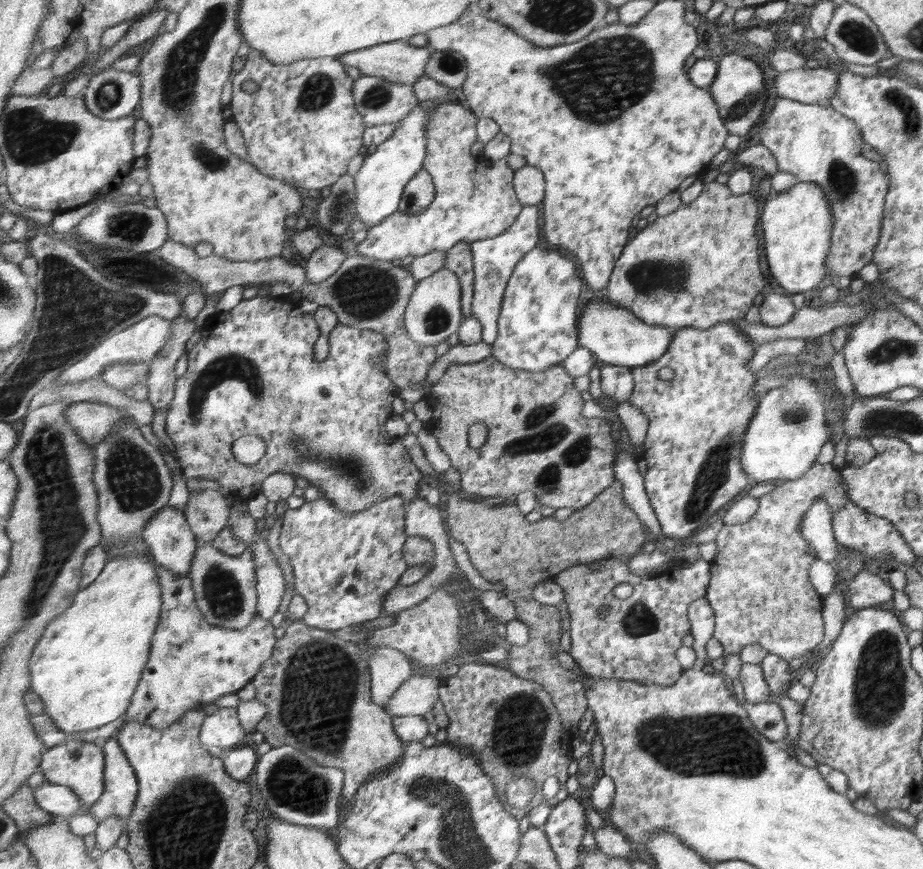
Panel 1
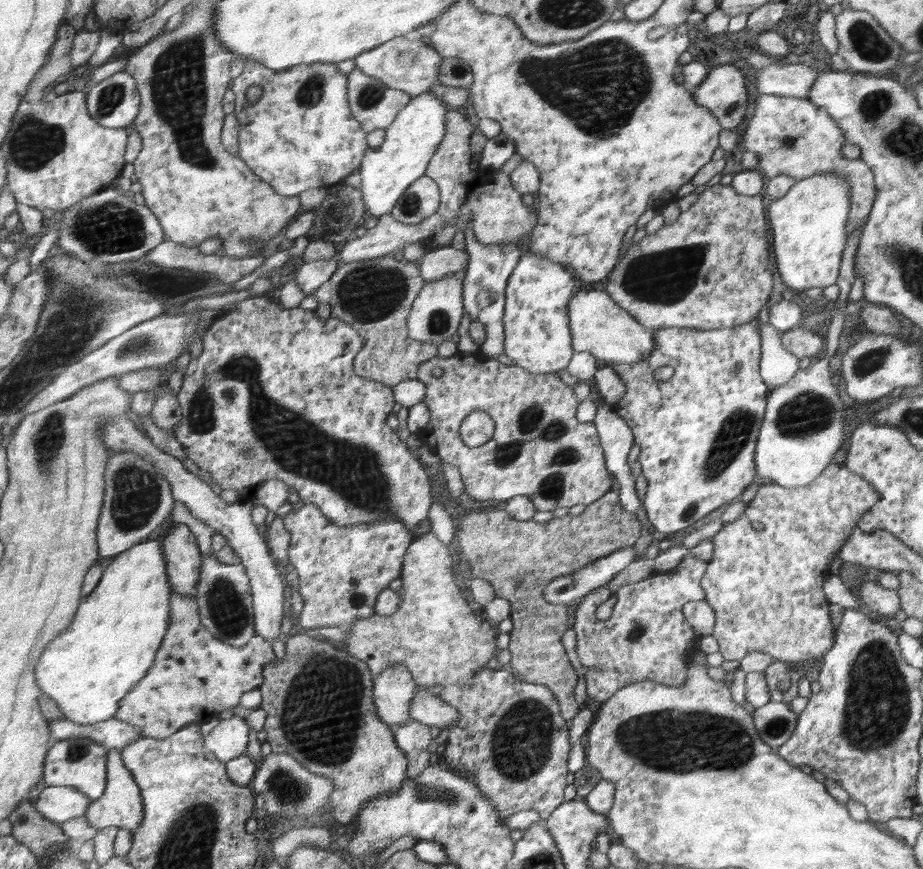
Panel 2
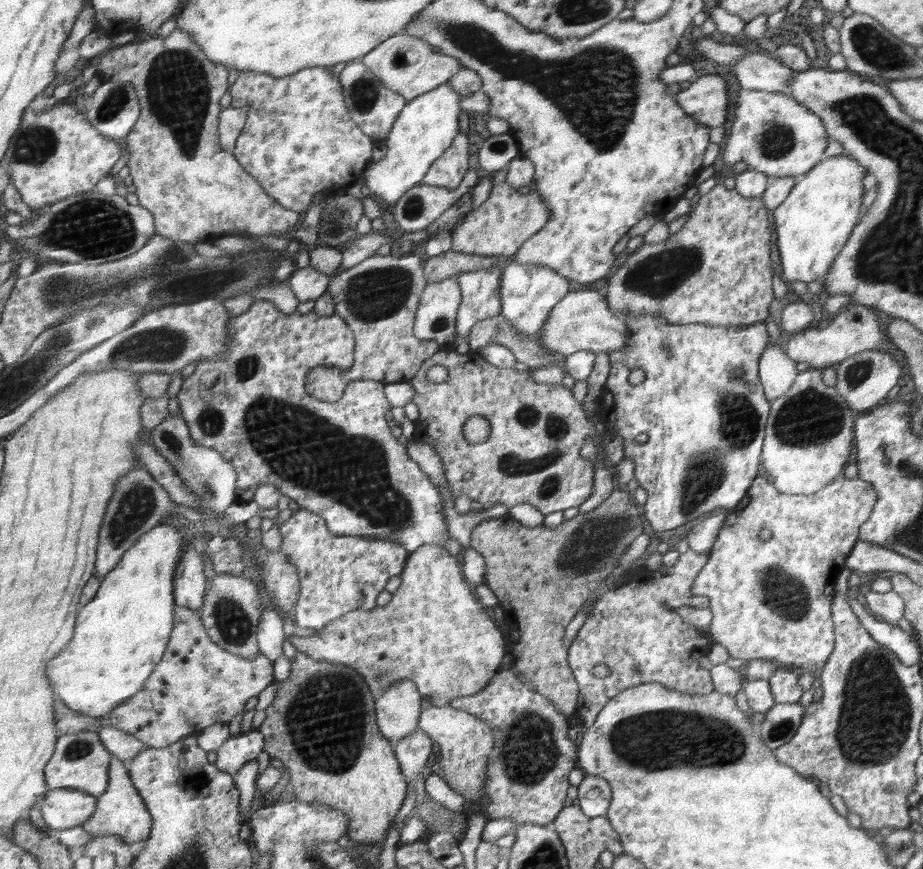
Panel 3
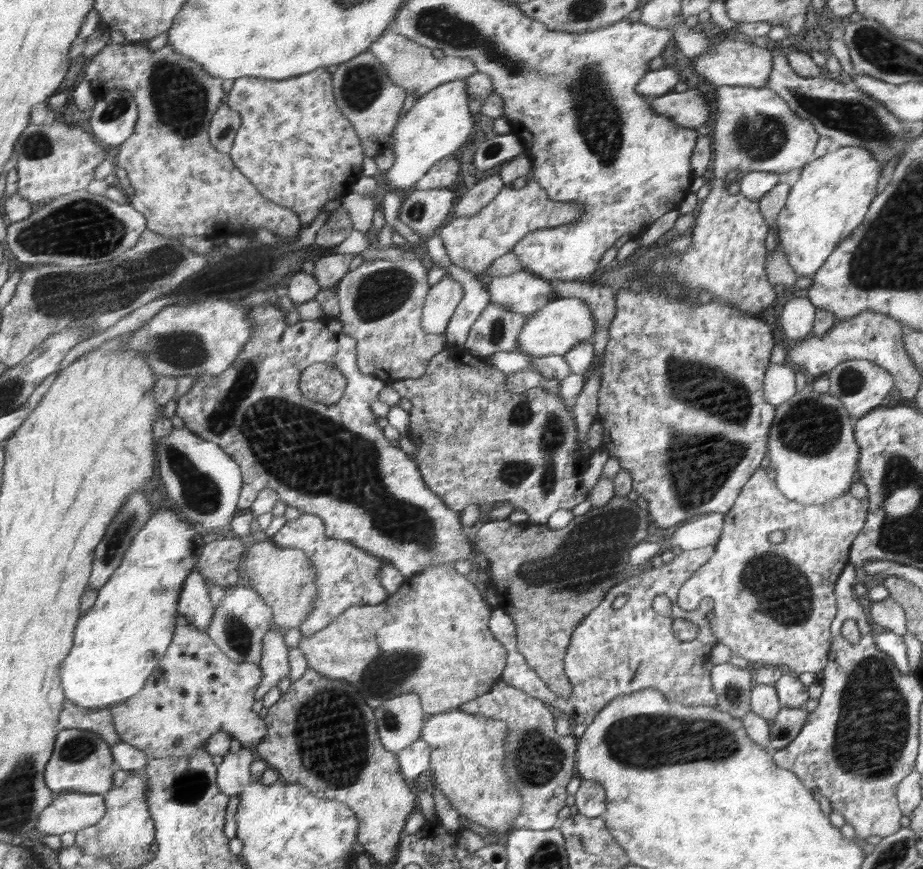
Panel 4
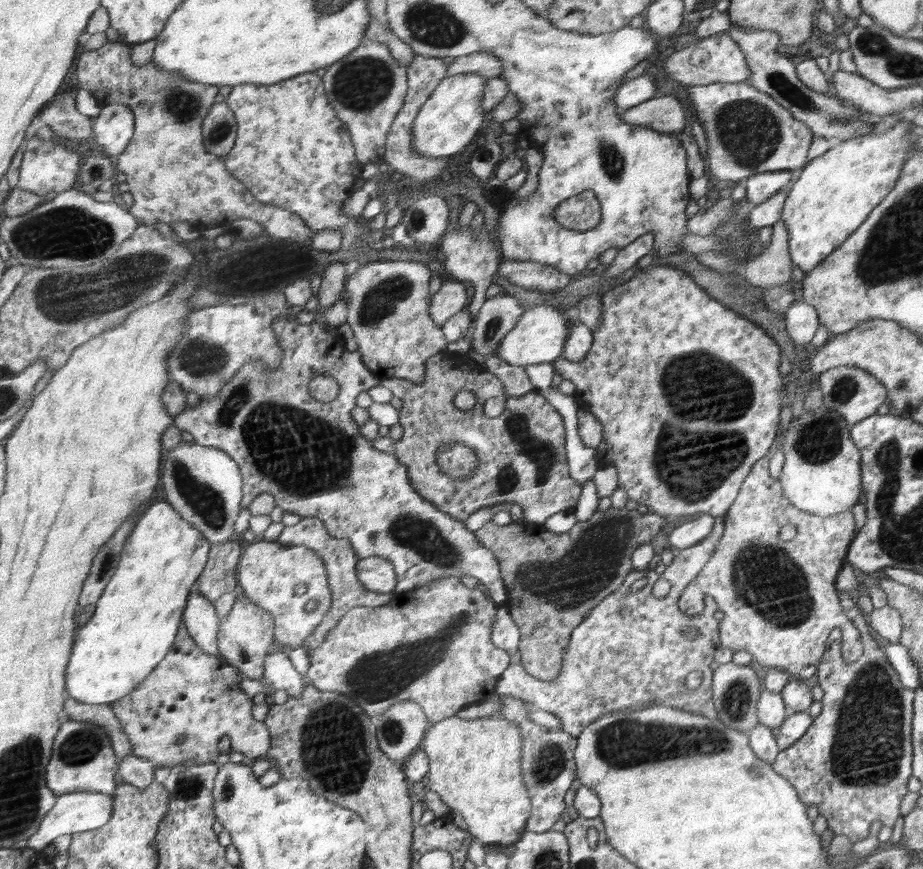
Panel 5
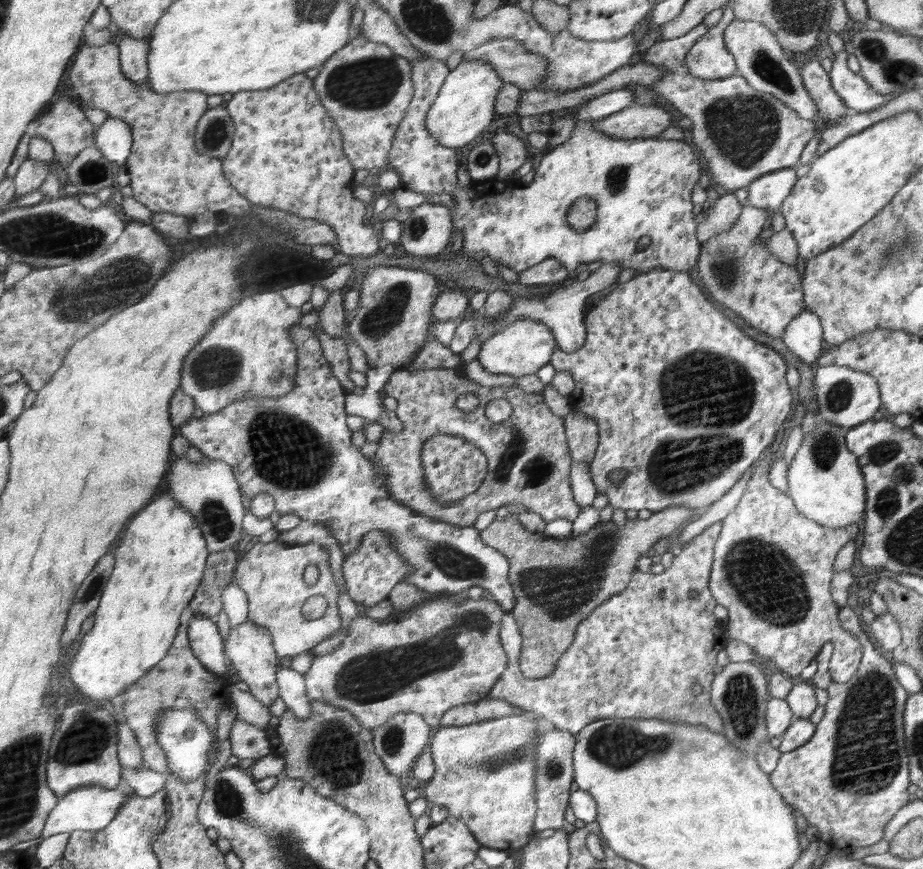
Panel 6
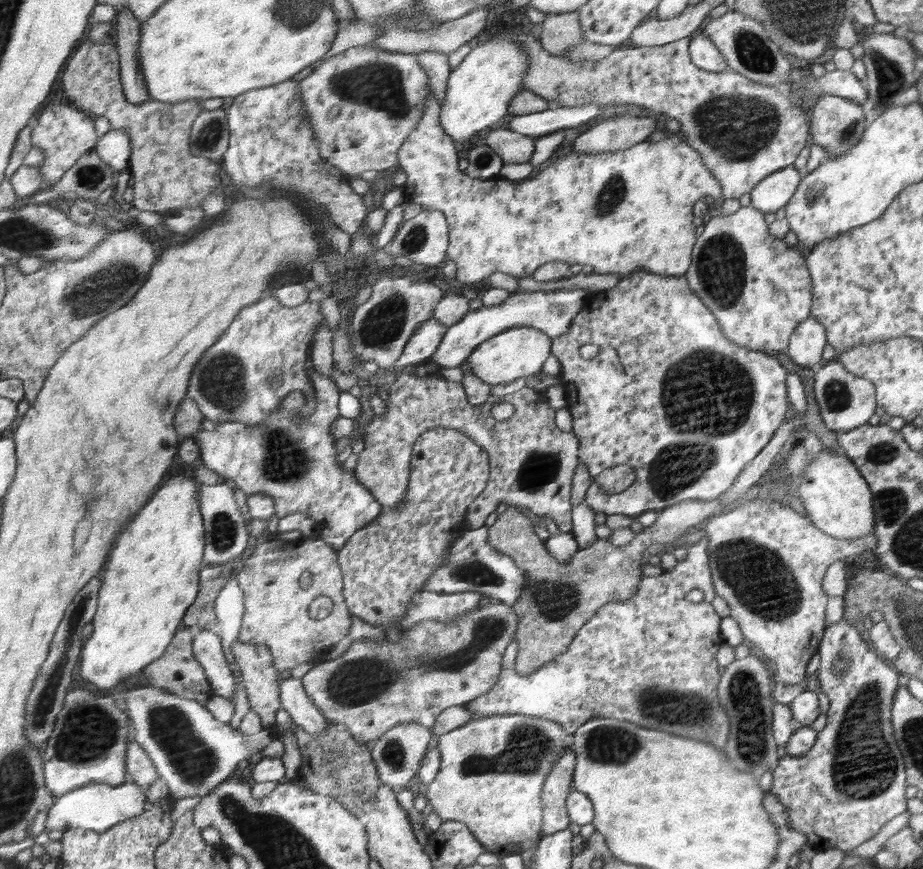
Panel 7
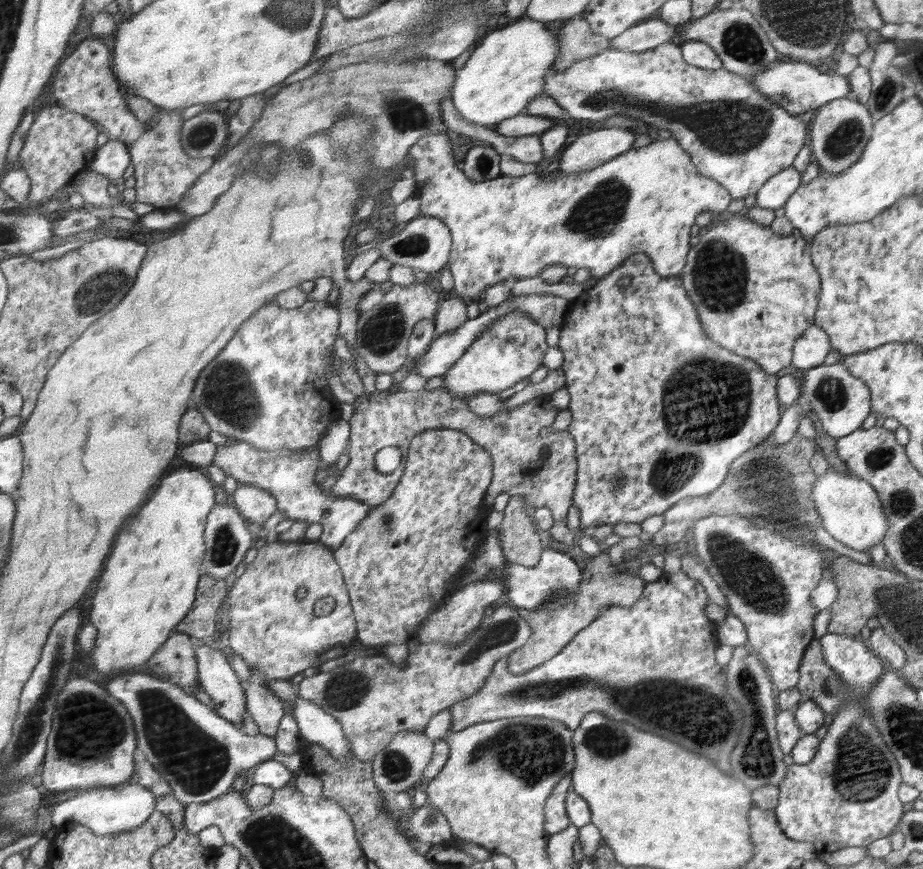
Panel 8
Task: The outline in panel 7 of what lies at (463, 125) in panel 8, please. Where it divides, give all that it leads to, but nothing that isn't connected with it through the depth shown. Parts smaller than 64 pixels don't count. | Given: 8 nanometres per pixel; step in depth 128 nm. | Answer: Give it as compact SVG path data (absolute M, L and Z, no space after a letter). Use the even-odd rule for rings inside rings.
M414 52L418 57L420 66L426 71L429 78L429 87L438 99L440 106L444 105L444 92L446 92L447 80L451 73L450 65L448 65L448 55L441 52ZM506 128L488 132L487 145L506 164L528 163L535 152L535 138Z

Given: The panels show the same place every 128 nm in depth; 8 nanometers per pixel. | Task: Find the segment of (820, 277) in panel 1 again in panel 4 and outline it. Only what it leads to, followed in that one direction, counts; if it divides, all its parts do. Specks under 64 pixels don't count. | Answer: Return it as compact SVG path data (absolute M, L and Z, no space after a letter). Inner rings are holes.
M849 146L836 147L834 151L817 158L801 170L799 179L791 189L775 227L779 232L779 240L788 262L798 276L811 277L814 273L818 273L832 252L863 224L872 200L877 197L876 186L878 186L880 170L882 170L880 165L868 149Z

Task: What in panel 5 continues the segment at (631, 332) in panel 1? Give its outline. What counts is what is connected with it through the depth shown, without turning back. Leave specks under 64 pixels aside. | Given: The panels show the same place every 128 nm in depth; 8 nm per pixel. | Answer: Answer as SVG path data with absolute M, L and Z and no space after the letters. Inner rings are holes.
M542 305L528 309L520 316L514 330L506 334L506 338L492 353L497 354L504 363L520 367L557 361L571 336L572 322L575 321L573 317L576 317L574 310L562 312L552 306Z

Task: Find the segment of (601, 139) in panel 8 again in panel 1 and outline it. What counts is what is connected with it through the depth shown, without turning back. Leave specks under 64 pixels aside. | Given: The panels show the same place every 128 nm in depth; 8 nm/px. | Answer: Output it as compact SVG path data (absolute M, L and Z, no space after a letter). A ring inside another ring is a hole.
M729 54L717 64L716 78L709 84L708 90L715 96L716 104L719 107L719 114L723 117L723 122L732 134L744 136L750 132L752 126L758 124L764 104L766 104L766 82L762 76L762 70L758 68L756 62L748 60L747 57L738 54Z

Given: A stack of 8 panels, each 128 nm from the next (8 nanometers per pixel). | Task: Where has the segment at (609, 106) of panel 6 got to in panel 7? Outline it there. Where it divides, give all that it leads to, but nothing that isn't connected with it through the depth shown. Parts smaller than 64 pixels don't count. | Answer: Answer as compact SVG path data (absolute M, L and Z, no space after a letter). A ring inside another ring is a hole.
M596 103L582 106L562 106L534 114L513 117L508 128L527 137L541 137L557 130L574 129L592 118L604 114L604 108Z

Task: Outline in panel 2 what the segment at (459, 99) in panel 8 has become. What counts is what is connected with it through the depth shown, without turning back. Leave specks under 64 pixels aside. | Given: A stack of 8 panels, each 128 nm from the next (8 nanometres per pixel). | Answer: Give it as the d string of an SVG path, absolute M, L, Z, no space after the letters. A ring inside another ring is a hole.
M432 94L416 96L385 129L386 137L378 150L368 151L360 167L361 191L368 216L390 213L408 188L426 174L431 158L442 144L447 132L446 106Z

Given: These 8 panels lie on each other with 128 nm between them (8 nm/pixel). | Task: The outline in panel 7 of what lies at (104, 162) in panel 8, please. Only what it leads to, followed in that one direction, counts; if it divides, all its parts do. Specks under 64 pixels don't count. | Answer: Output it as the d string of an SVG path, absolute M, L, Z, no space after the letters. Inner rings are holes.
M111 130L101 138L96 150L118 173L131 166L134 147L131 135L125 130Z

